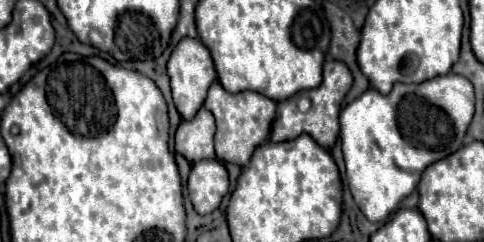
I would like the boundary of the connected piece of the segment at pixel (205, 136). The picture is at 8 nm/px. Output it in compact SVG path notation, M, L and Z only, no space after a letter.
M199 108L193 120L183 120L175 134L175 150L189 162L215 158L213 150L215 118L207 108Z

